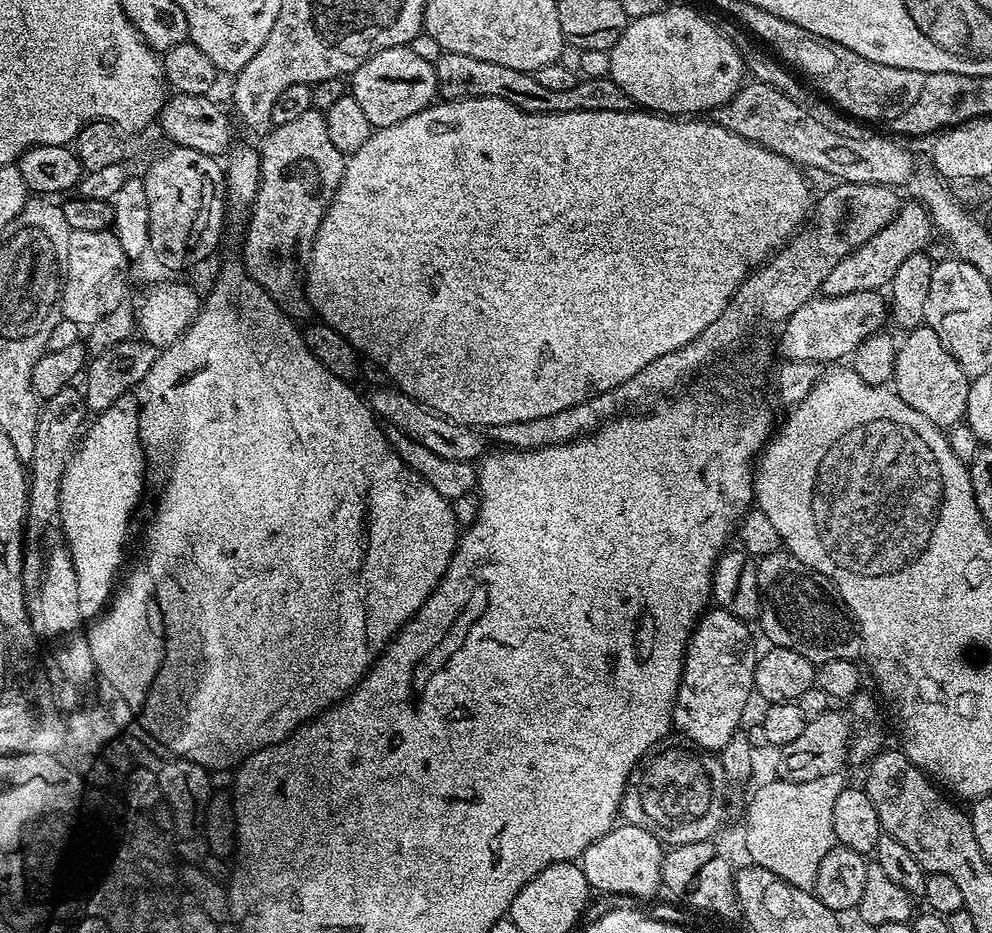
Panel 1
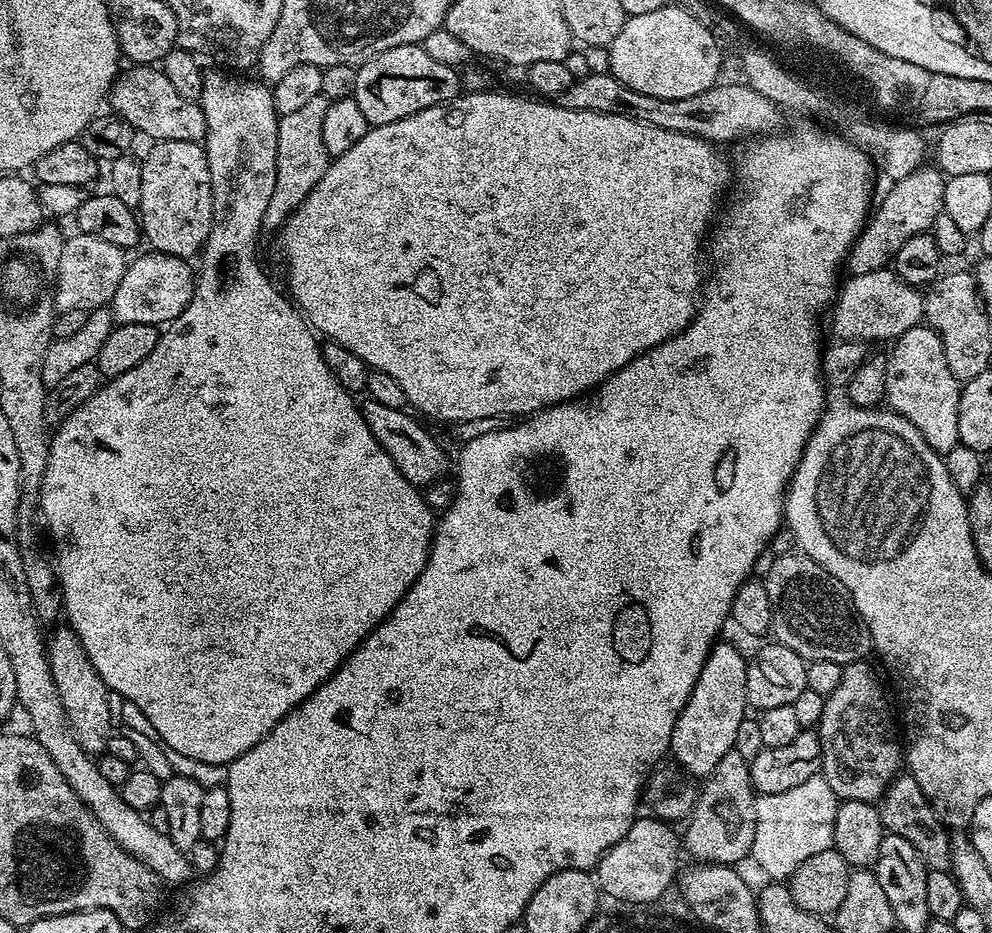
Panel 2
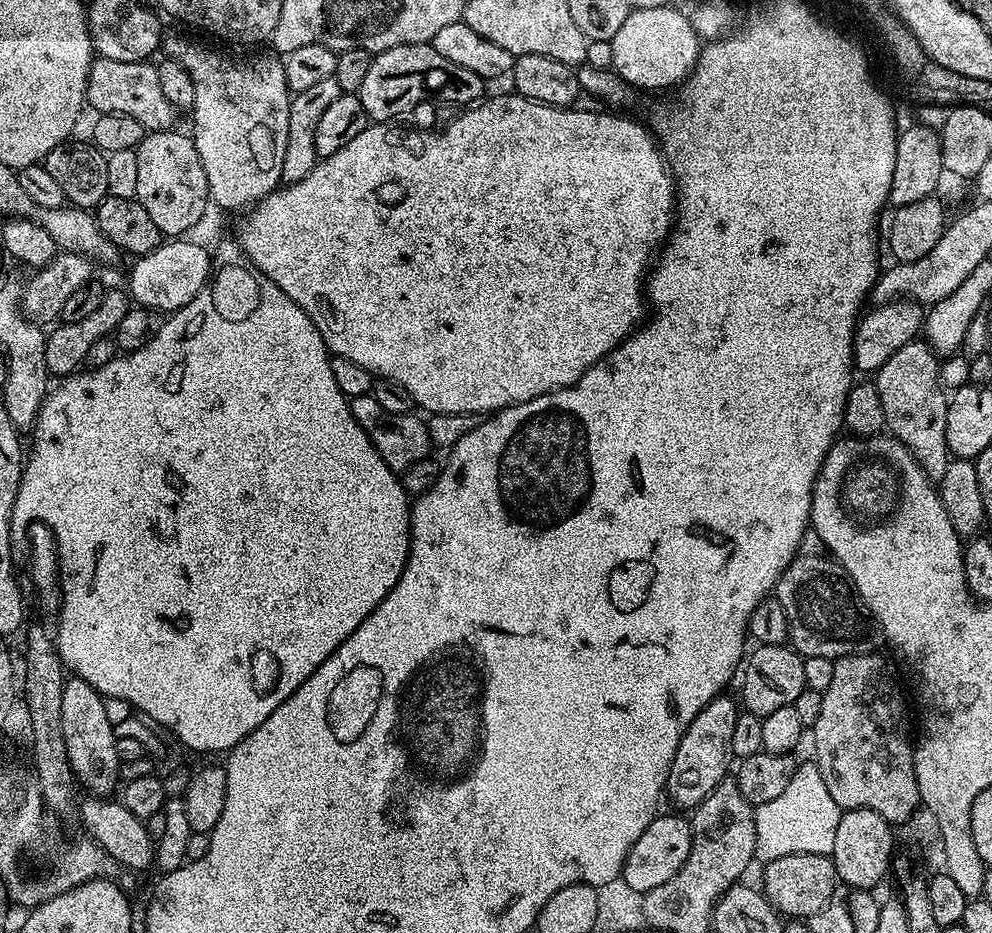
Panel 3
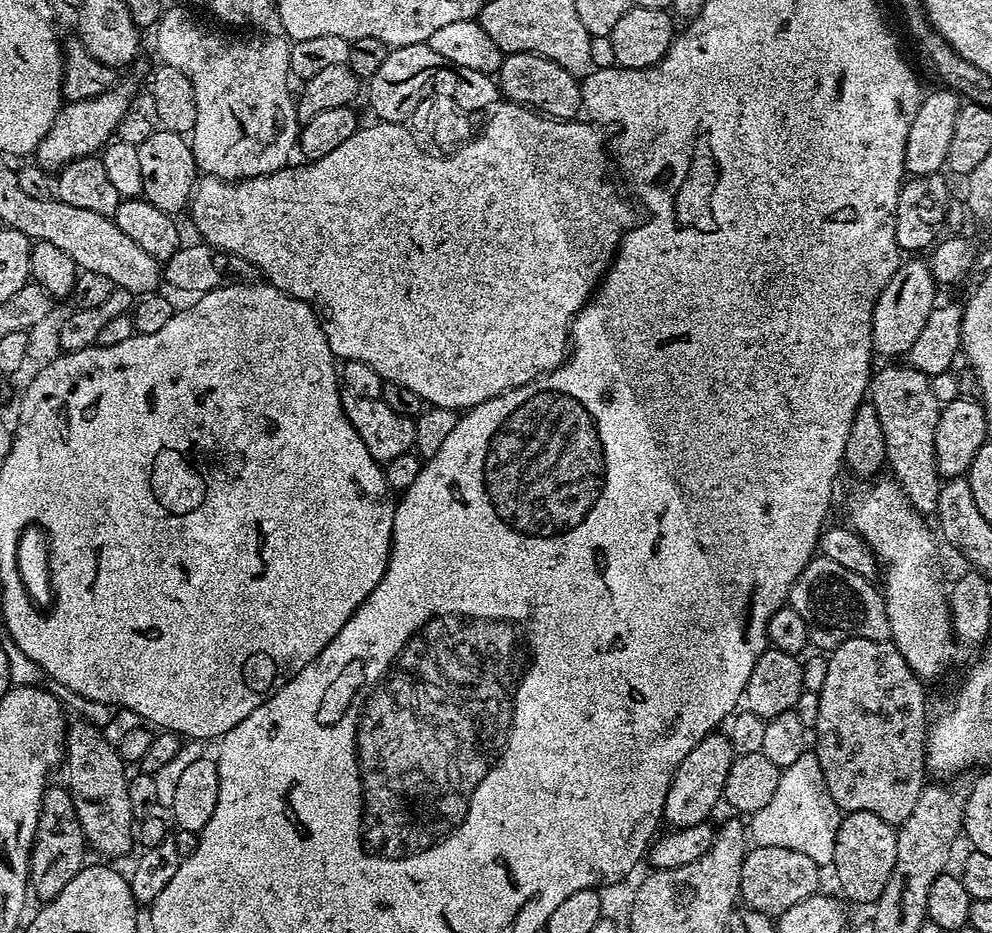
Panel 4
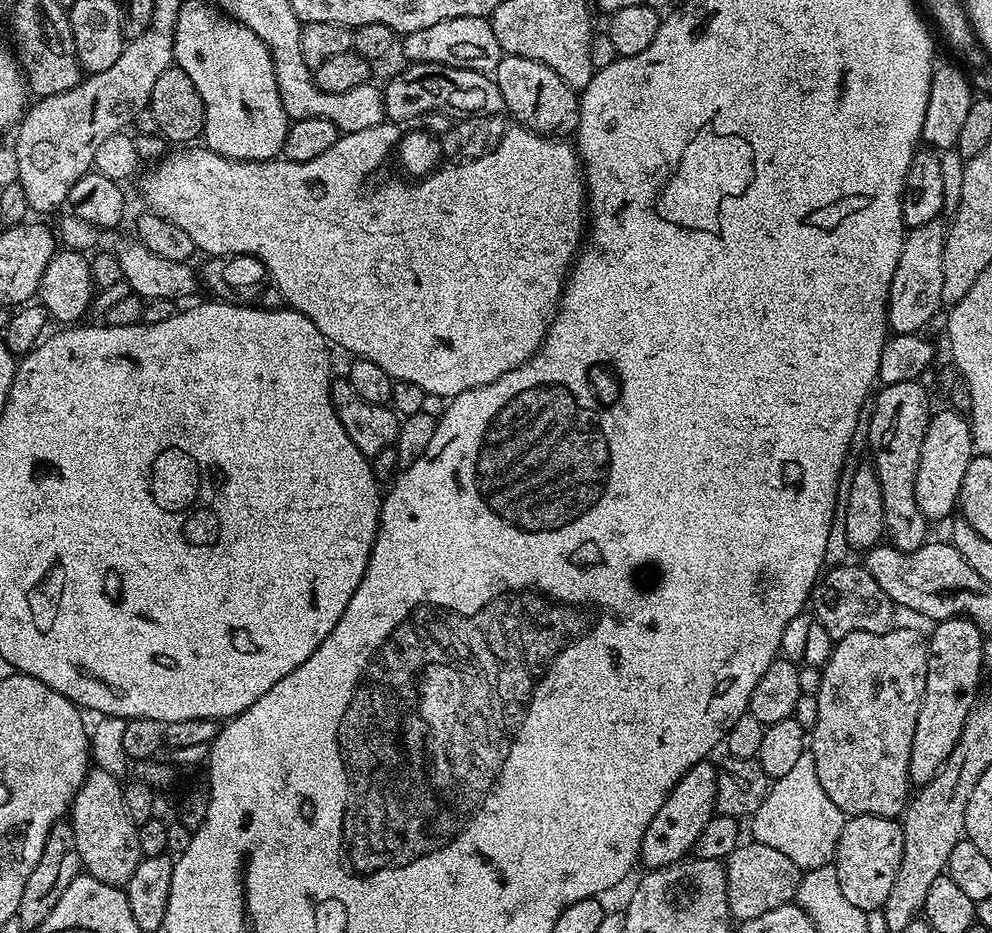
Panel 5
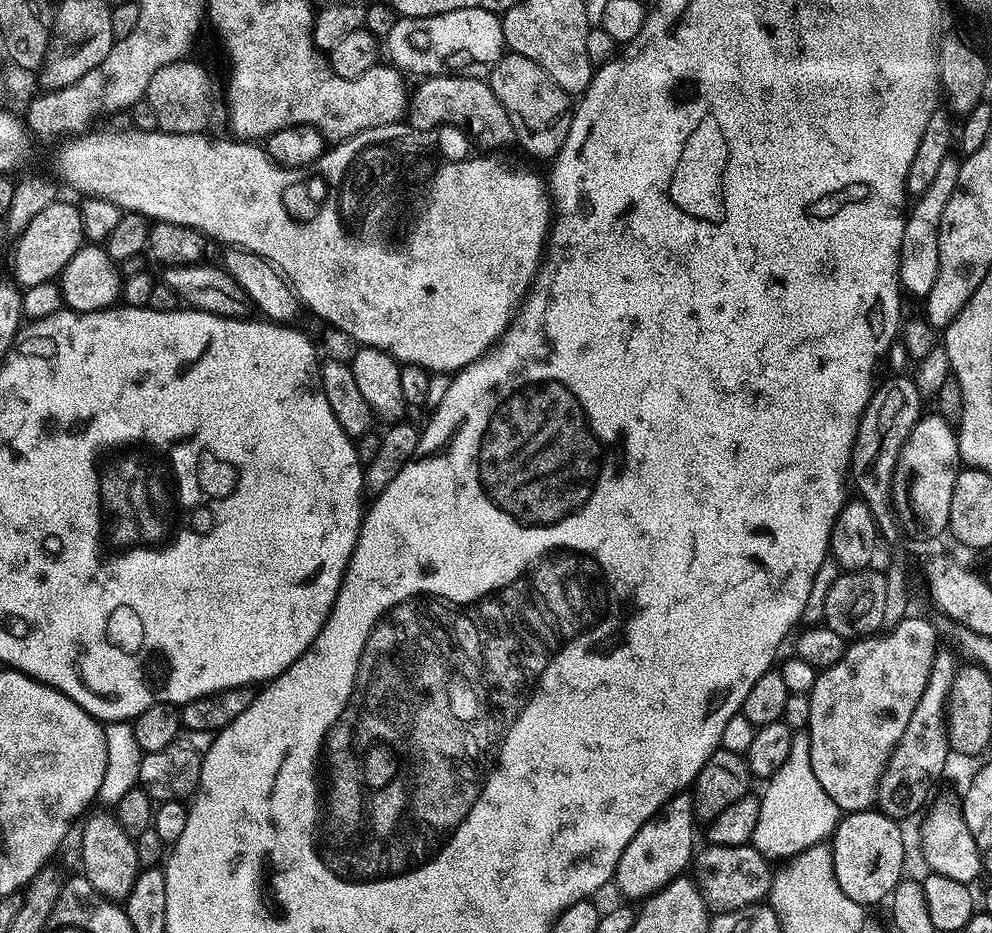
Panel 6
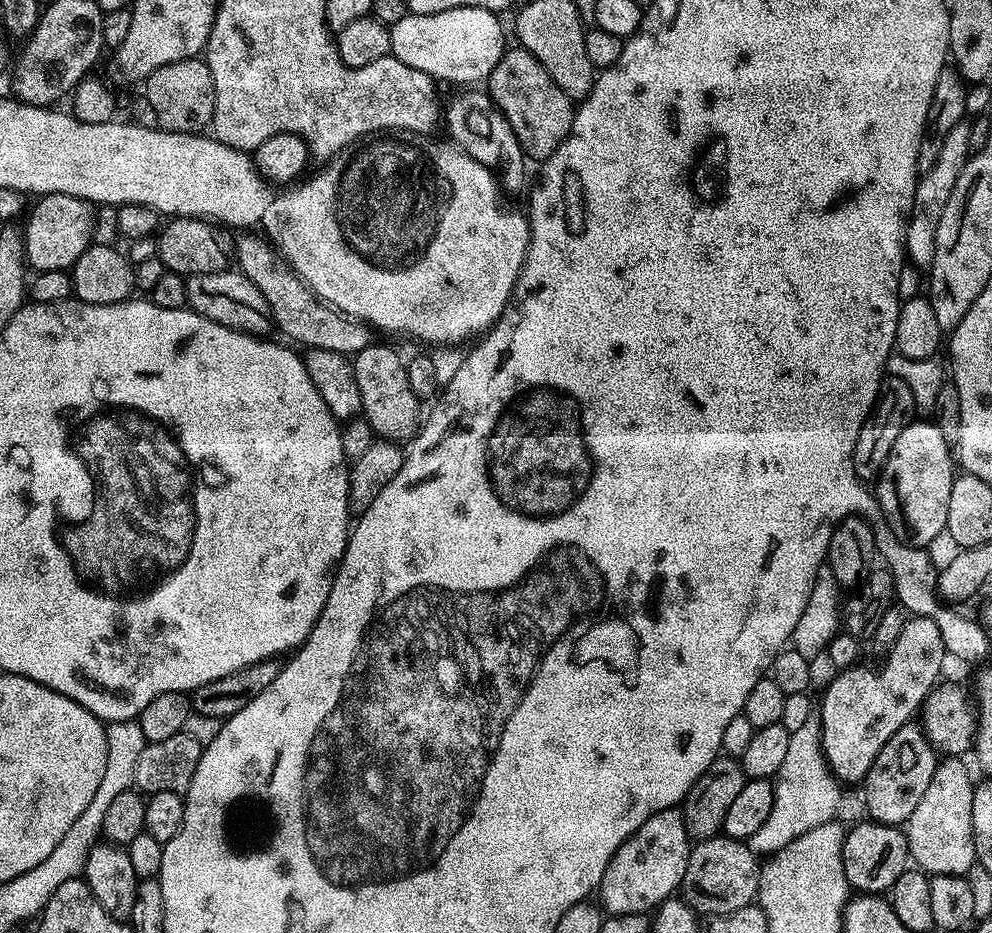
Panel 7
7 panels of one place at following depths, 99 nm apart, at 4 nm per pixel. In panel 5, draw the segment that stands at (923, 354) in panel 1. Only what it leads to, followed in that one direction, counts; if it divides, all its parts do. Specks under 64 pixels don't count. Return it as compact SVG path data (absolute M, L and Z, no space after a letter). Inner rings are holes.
M915 380L883 385L875 393L876 405L870 421L867 451L872 454L870 463L878 474L882 486L884 530L887 543L905 554L918 550L929 539L930 522L918 510L918 498L914 498L914 482L918 474L918 458L922 438L930 419L928 396L922 383Z

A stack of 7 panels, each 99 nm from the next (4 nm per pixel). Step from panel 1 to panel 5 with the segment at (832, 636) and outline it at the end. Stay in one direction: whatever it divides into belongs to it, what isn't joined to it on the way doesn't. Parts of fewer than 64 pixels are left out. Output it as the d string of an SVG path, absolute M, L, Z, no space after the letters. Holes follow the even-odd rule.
M847 562L829 567L816 581L810 593L810 611L826 626L826 630L839 638L852 631L869 631L870 634L884 635L897 623L897 605L878 586L878 582L859 563Z

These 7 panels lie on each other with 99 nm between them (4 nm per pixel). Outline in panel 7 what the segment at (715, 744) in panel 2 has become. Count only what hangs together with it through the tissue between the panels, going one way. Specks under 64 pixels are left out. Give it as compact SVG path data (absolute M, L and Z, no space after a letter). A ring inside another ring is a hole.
M679 807L667 808L654 814L610 858L606 874L598 889L599 903L605 913L621 916L622 914L648 914L660 907L672 892L681 887L686 874L686 862L692 852L692 844L686 830L683 811Z

